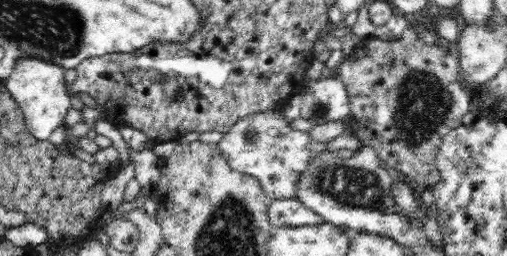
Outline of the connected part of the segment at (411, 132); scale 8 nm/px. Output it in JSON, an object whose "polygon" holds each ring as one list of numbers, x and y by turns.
{"polygon":[[408,24,402,38,384,41,374,36,361,40,345,61,337,66,334,74,344,81,349,92,352,120,350,127,359,139,360,149,370,146,376,152,378,159,397,177,418,181,429,188,437,184,441,173,436,162,432,160,436,158,444,136,454,127,462,126,460,119,470,110,472,101,472,95,467,92,463,85,464,80,460,76,459,57,450,54,448,49,440,45,424,45,422,41,416,39,411,24]]}

